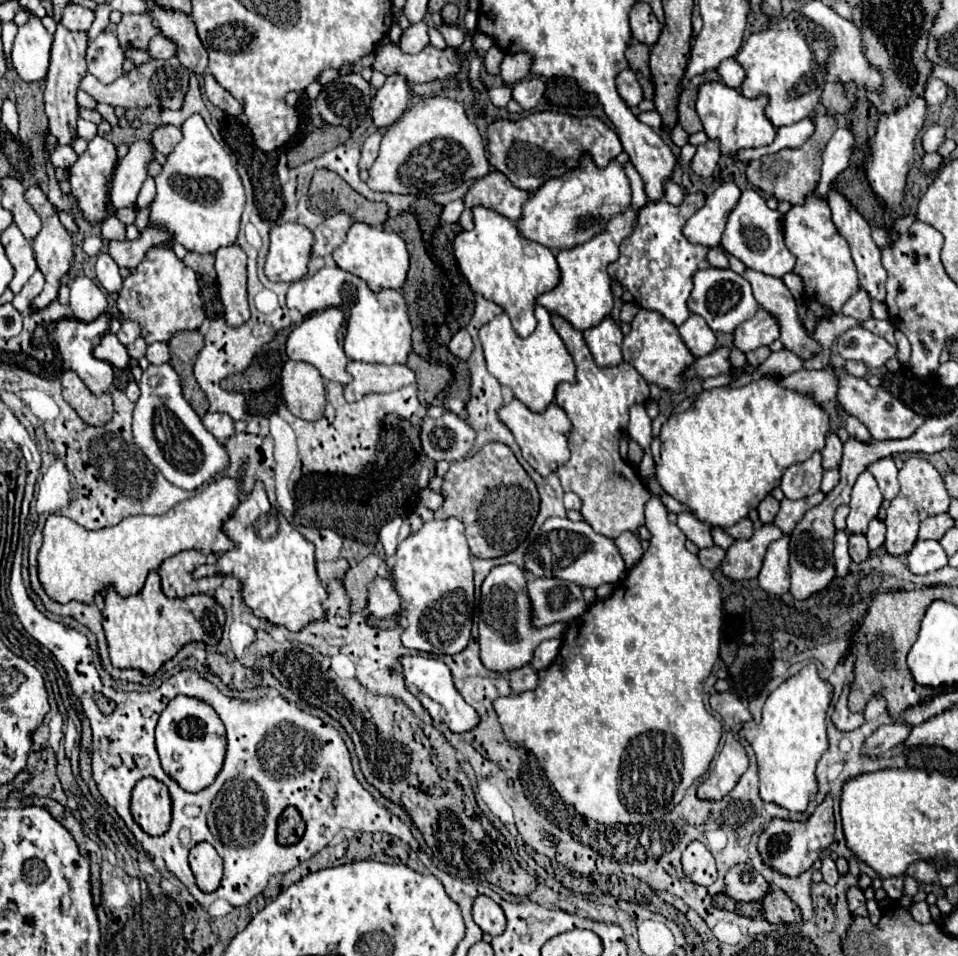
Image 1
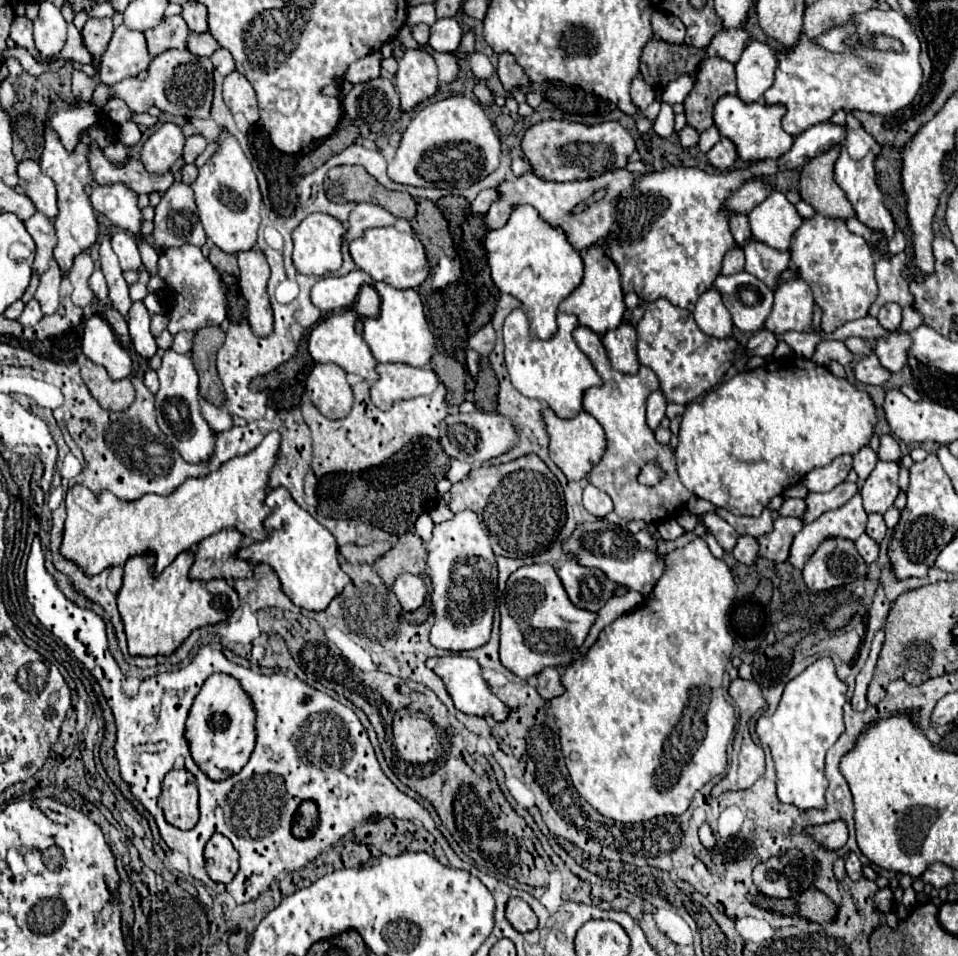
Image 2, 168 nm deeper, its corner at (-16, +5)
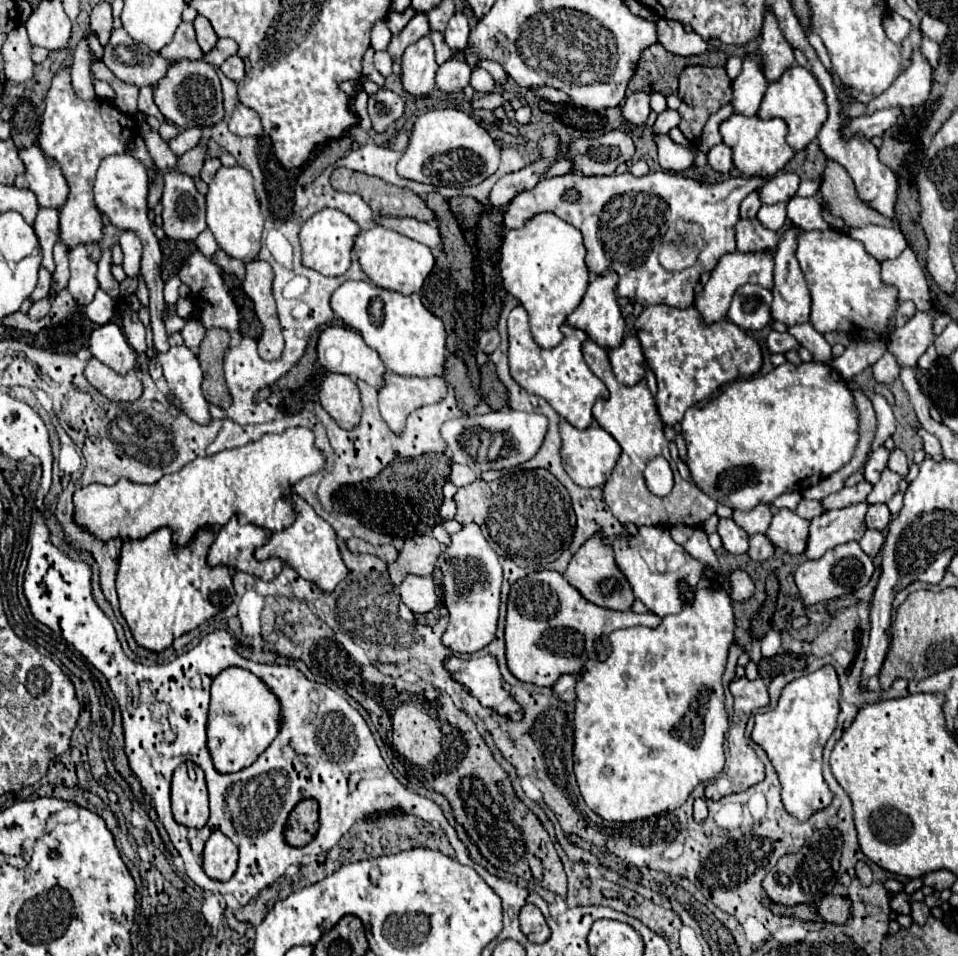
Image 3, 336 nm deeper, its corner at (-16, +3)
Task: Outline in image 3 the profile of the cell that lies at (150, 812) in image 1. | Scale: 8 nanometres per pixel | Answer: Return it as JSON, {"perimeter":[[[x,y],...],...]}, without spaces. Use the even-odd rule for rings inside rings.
{"perimeter":[[[182,764],[172,776],[174,820],[188,828],[202,828],[208,822],[208,790],[204,772],[196,764]]]}

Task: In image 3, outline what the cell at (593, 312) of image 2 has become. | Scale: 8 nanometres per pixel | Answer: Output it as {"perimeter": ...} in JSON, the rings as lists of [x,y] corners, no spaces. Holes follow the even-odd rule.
{"perimeter":[[[608,270],[604,276],[598,276],[590,282],[580,306],[568,316],[570,326],[584,330],[590,340],[594,340],[596,344],[600,344],[606,350],[620,346],[622,338],[624,338],[624,318],[620,314],[614,290],[616,290],[616,274],[612,270]]]}

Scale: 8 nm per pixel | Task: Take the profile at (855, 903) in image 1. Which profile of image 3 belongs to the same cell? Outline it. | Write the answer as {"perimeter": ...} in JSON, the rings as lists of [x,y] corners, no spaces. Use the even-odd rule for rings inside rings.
{"perimeter":[[[898,892],[898,894],[892,896],[890,906],[898,914],[910,914],[910,896],[906,892]]]}

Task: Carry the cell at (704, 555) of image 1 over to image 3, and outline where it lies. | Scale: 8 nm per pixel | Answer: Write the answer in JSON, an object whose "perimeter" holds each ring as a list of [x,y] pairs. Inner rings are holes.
{"perimeter":[[[754,534],[750,536],[750,548],[748,554],[752,560],[768,560],[774,554],[774,544],[766,534]]]}

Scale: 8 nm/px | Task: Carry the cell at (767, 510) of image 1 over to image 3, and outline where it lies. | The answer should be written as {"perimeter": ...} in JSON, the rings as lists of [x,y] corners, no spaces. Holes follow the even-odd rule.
{"perimeter":[[[806,498],[796,508],[796,514],[802,516],[802,518],[806,518],[806,520],[812,520],[812,518],[820,516],[822,512],[826,512],[826,510],[822,508],[822,504],[818,500],[806,500]]]}

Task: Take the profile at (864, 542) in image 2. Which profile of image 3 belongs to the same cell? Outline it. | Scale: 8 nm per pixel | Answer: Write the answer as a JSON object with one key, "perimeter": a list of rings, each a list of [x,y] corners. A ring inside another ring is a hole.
{"perimeter":[[[866,530],[866,534],[864,534],[862,540],[860,540],[862,550],[864,550],[868,556],[872,556],[872,558],[878,554],[878,550],[882,548],[882,544],[884,544],[884,536],[882,536],[882,532],[878,532],[878,530]]]}

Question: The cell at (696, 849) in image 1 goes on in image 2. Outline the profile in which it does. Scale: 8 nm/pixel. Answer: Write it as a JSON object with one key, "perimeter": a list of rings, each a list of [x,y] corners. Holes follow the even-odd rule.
{"perimeter":[[[706,822],[700,826],[700,842],[708,852],[716,850],[716,838],[714,838],[714,834],[712,834],[712,830],[710,830],[710,826]]]}

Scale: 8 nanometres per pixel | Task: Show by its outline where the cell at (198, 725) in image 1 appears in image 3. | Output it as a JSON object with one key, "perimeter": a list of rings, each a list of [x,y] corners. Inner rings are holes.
{"perimeter":[[[230,666],[212,682],[212,700],[208,716],[208,748],[214,768],[222,774],[238,772],[250,766],[278,736],[282,728],[282,706],[278,696],[250,670]]]}

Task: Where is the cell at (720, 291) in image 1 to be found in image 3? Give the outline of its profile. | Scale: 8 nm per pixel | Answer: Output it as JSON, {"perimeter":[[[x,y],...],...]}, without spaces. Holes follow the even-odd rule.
{"perimeter":[[[744,284],[736,290],[726,318],[744,330],[760,330],[772,320],[770,302],[770,290],[756,284]]]}

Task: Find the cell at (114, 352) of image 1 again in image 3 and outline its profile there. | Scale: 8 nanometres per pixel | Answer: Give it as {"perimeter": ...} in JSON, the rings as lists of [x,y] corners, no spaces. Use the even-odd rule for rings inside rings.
{"perimeter":[[[98,288],[94,300],[86,306],[86,316],[96,324],[110,322],[110,318],[114,316],[114,300],[102,288]]]}

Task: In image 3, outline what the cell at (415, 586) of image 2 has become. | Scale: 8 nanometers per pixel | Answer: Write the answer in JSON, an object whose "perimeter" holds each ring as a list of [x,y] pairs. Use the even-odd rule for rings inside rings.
{"perimeter":[[[406,576],[398,588],[402,602],[416,614],[426,614],[438,604],[434,580],[422,576]]]}

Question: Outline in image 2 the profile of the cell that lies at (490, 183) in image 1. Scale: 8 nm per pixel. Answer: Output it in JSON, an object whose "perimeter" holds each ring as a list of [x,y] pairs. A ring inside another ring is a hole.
{"perimeter":[[[830,122],[810,126],[794,140],[790,152],[782,154],[778,160],[760,160],[746,170],[734,170],[728,174],[708,174],[698,168],[666,168],[664,172],[638,176],[628,170],[616,170],[594,180],[558,184],[542,182],[532,172],[526,172],[516,180],[504,180],[498,184],[498,200],[486,212],[484,224],[488,230],[500,228],[516,204],[530,204],[538,210],[542,220],[562,228],[576,250],[584,250],[590,244],[608,238],[608,250],[620,270],[624,292],[636,292],[642,302],[666,298],[674,306],[692,312],[698,298],[708,292],[720,276],[724,254],[736,248],[728,228],[730,216],[720,210],[722,202],[736,192],[744,180],[762,174],[776,174],[784,168],[798,168],[844,142],[844,134],[844,126]],[[598,188],[606,188],[604,200],[592,204],[578,216],[572,214],[576,202],[588,198]]]}

